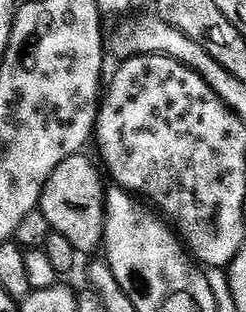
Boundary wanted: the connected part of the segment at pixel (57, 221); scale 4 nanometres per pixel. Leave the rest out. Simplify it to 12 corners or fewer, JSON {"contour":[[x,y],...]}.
{"contour":[[80,152],[45,184],[38,205],[80,255],[102,247],[103,178]]}

